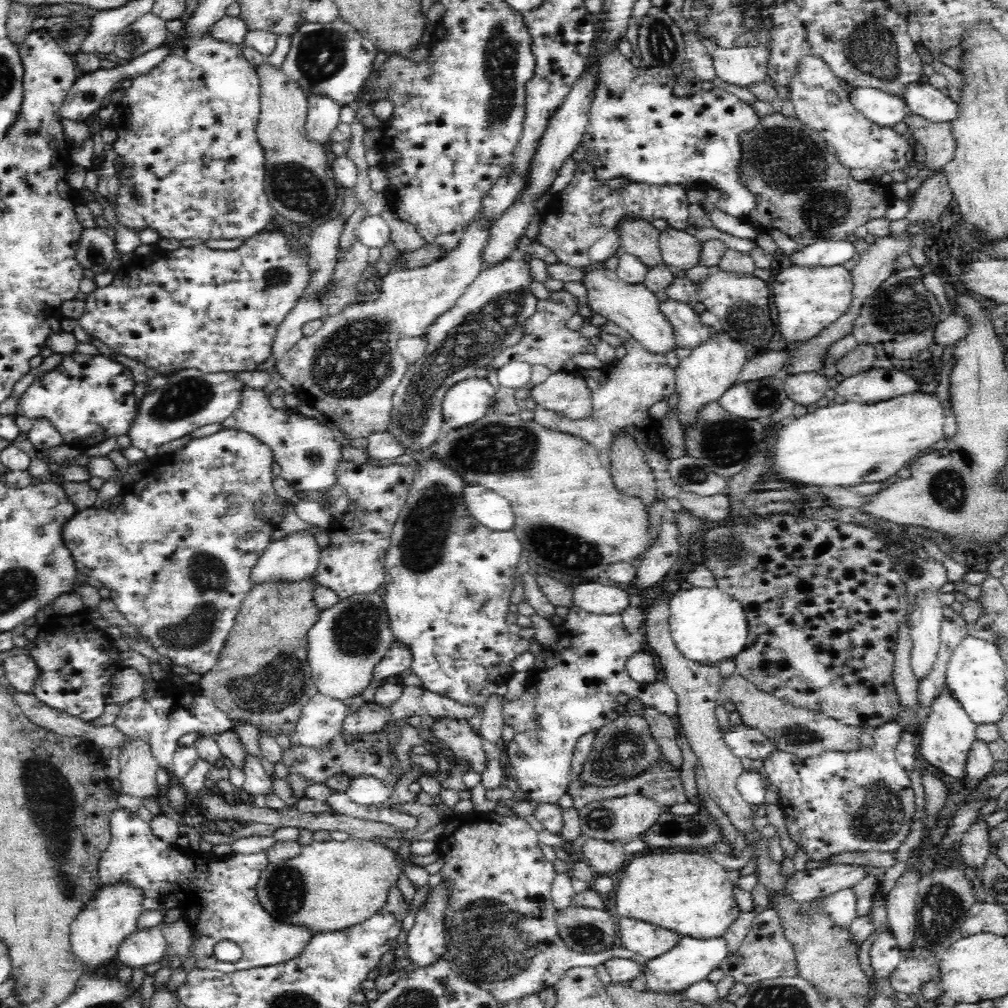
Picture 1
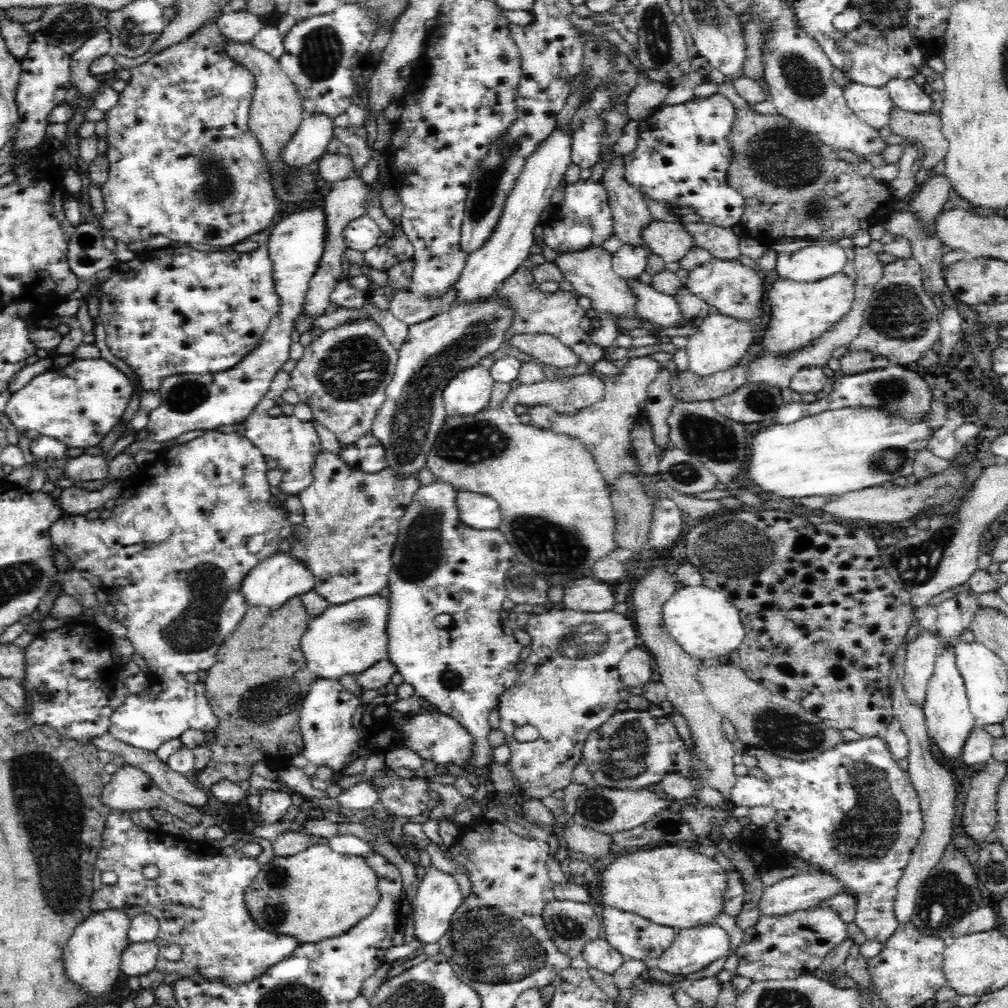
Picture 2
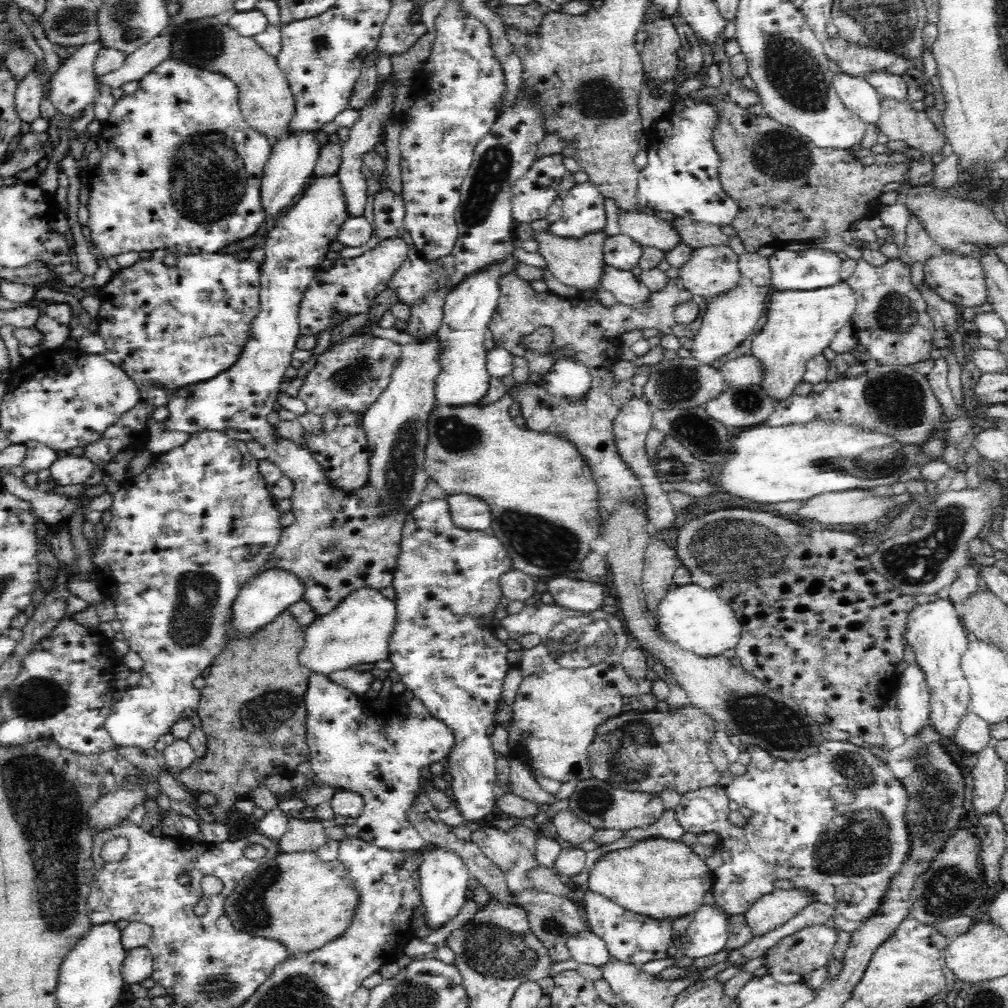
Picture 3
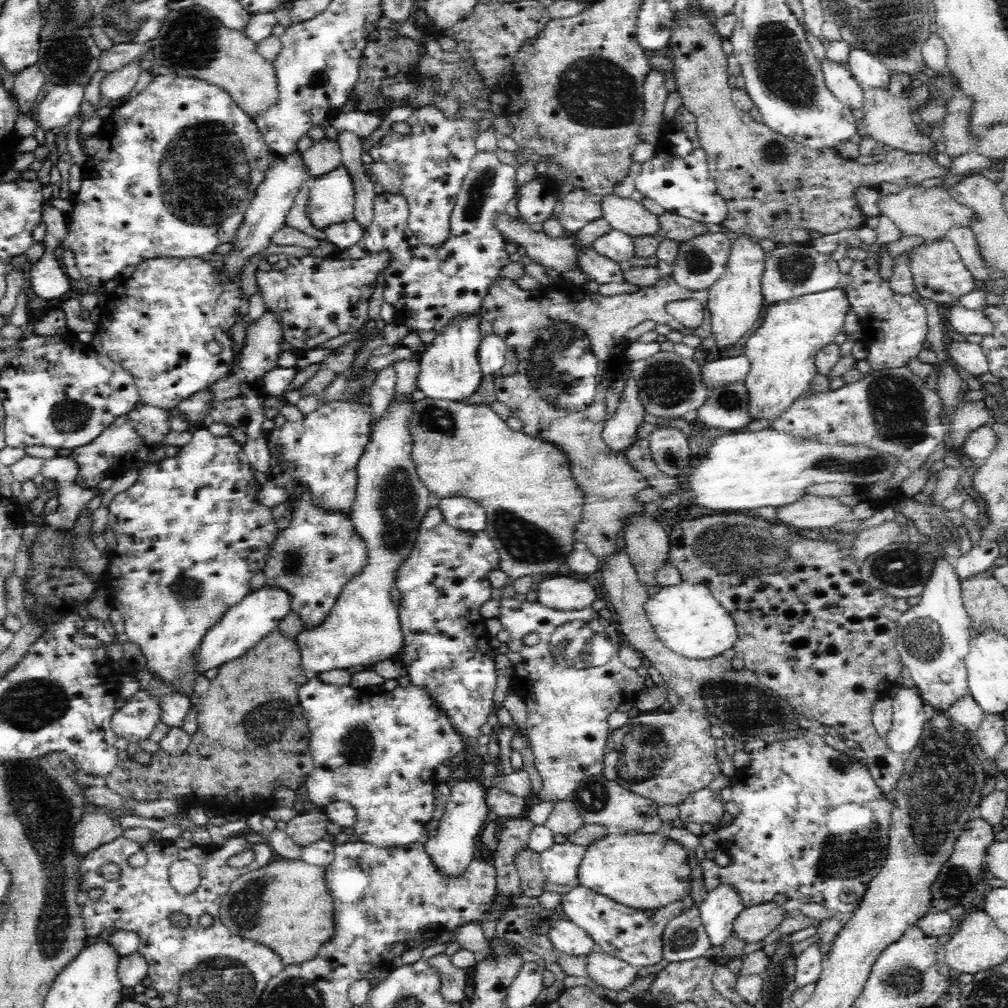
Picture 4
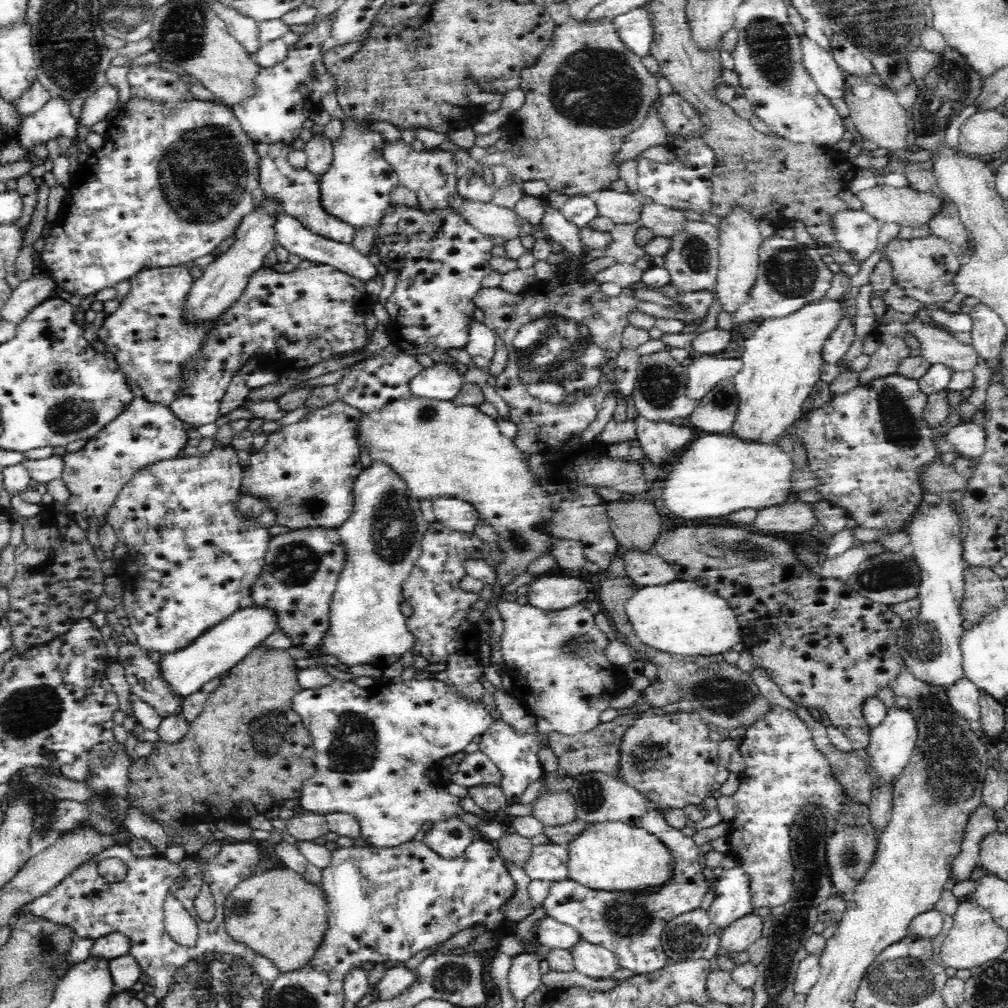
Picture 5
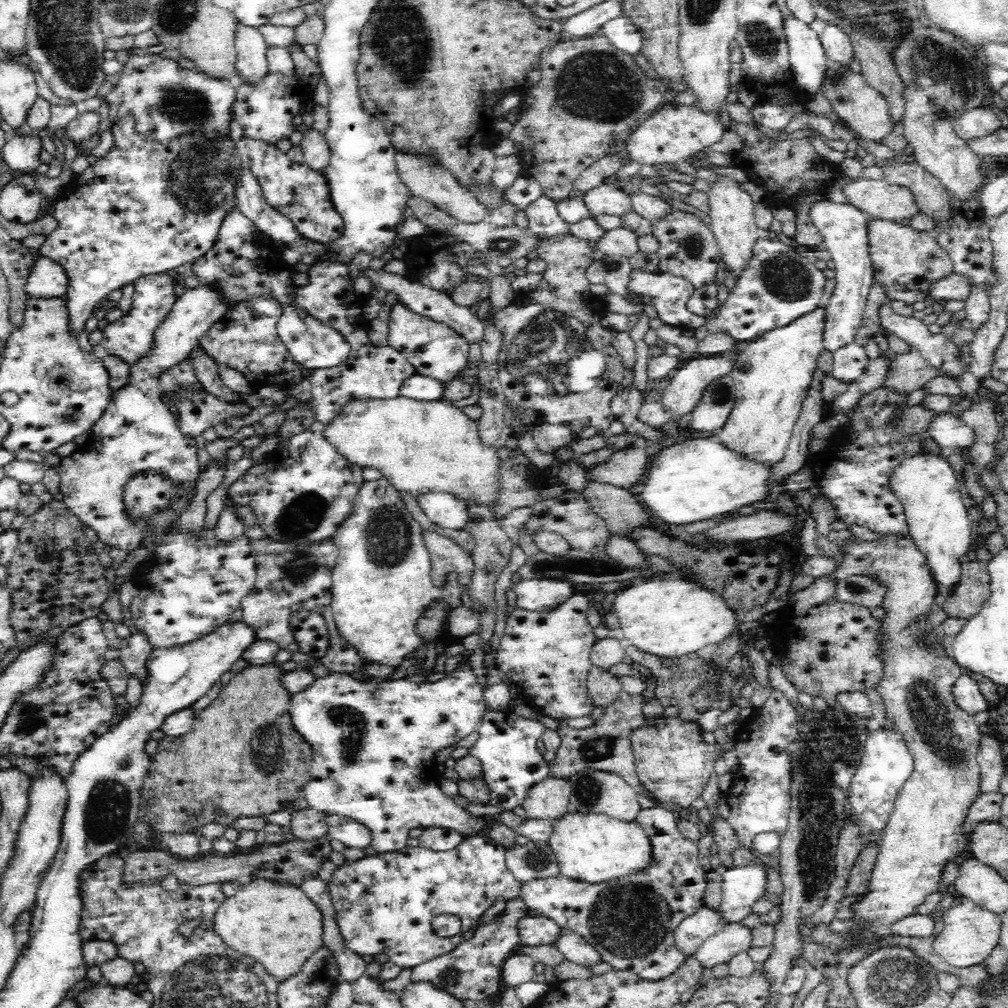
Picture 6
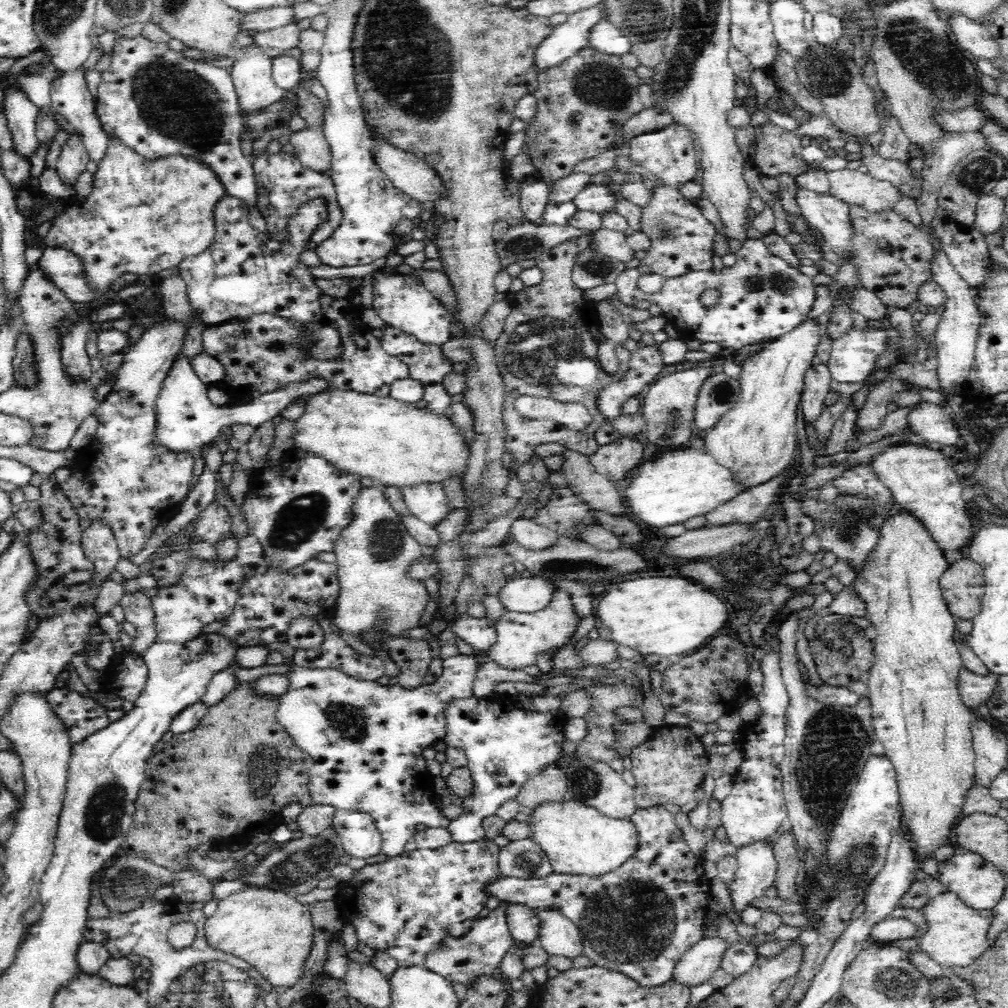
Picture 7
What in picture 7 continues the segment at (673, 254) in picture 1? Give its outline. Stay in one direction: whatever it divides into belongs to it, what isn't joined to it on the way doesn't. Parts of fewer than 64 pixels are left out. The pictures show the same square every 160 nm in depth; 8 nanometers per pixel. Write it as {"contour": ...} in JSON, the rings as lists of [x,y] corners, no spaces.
{"contour":[[[588,182],[578,194],[574,196],[577,210],[594,211],[598,214],[615,210],[618,194],[614,193],[607,185]]]}

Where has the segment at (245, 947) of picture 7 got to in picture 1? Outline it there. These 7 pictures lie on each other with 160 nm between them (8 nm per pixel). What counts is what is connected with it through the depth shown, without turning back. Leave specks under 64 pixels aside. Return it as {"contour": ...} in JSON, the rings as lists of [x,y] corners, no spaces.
{"contour":[[[350,837],[344,842],[334,839],[313,841],[302,846],[298,856],[278,864],[268,864],[259,876],[255,896],[258,898],[259,906],[272,918],[292,927],[306,928],[312,931],[313,935],[348,930],[368,920],[386,904],[390,888],[398,882],[402,874],[394,853],[394,849],[373,839]]]}

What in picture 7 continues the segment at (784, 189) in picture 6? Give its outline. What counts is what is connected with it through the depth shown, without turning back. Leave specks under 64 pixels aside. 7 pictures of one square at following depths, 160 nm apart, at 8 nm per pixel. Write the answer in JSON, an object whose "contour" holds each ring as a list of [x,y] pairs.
{"contour":[[[769,121],[759,126],[758,131],[761,135],[755,139],[756,164],[764,175],[790,174],[796,178],[809,169],[802,157],[804,146],[800,136]]]}

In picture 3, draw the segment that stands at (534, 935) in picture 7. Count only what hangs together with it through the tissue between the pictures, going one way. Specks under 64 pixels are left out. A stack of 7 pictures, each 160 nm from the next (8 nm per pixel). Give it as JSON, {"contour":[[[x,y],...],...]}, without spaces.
{"contour":[[[589,930],[571,937],[567,946],[573,959],[579,964],[590,964],[599,967],[608,961],[614,960],[608,951],[607,945]]]}

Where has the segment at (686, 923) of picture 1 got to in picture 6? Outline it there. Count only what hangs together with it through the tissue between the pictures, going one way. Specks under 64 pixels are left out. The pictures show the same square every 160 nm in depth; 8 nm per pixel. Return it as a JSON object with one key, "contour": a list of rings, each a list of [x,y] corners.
{"contour":[[[566,812],[551,822],[548,845],[558,859],[562,876],[596,884],[638,872],[649,863],[650,839],[636,821],[623,821],[596,812]]]}

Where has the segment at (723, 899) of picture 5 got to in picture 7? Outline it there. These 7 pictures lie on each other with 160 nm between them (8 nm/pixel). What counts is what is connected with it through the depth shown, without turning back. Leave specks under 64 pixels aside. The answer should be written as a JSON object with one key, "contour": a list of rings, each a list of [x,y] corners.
{"contour":[[[768,841],[744,845],[743,848],[737,850],[735,858],[737,859],[737,869],[734,872],[733,881],[730,881],[727,885],[734,911],[741,914],[746,908],[750,907],[752,900],[764,896],[766,889],[773,885],[777,874],[778,861],[775,859],[774,851],[769,847]]]}

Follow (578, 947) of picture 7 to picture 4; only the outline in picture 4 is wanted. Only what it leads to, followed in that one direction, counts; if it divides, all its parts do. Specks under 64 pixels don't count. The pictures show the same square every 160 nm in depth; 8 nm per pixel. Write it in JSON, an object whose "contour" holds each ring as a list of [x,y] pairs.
{"contour":[[[600,950],[588,954],[585,970],[587,977],[596,985],[614,991],[624,991],[639,977],[638,967],[632,967],[630,963]]]}

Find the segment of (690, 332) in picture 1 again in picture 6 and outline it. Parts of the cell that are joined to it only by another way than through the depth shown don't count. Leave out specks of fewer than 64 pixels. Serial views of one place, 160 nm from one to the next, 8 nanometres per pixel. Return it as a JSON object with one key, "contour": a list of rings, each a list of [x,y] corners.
{"contour":[[[541,195],[529,204],[524,212],[529,220],[529,229],[540,239],[571,233],[570,225],[558,214],[557,201]]]}

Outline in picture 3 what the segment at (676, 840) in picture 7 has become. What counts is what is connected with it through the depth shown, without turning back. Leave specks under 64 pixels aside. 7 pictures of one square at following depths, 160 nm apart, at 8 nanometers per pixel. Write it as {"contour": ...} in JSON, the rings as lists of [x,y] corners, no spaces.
{"contour":[[[586,888],[586,912],[592,933],[607,945],[614,961],[641,966],[652,960],[672,958],[672,926],[675,918],[656,920],[642,914],[622,909],[619,904],[608,900]]]}

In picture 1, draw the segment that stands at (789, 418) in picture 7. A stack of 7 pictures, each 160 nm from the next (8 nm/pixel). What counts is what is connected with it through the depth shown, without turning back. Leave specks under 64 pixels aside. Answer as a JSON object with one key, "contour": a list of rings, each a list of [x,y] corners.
{"contour":[[[843,265],[833,267],[788,267],[774,275],[772,298],[780,312],[780,334],[788,342],[809,341],[836,322],[852,300],[854,281],[851,271]]]}

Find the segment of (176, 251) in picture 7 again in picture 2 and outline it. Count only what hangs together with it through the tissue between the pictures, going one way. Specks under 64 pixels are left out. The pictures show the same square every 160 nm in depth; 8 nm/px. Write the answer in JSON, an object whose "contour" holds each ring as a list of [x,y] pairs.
{"contour":[[[217,20],[205,24],[192,36],[176,43],[166,50],[156,53],[144,63],[130,69],[131,77],[125,90],[119,94],[119,102],[105,114],[108,139],[106,157],[109,160],[108,180],[102,186],[103,199],[106,202],[106,212],[101,215],[100,224],[104,226],[104,236],[116,238],[116,241],[134,242],[147,241],[152,236],[162,235],[176,242],[186,242],[186,245],[204,247],[206,249],[221,250],[244,241],[253,234],[258,234],[272,224],[274,216],[278,215],[279,203],[275,200],[275,191],[272,190],[269,165],[266,164],[264,152],[258,139],[251,133],[248,118],[252,93],[255,90],[254,75],[246,67],[234,59],[227,58],[221,52],[221,31],[217,27]]]}

